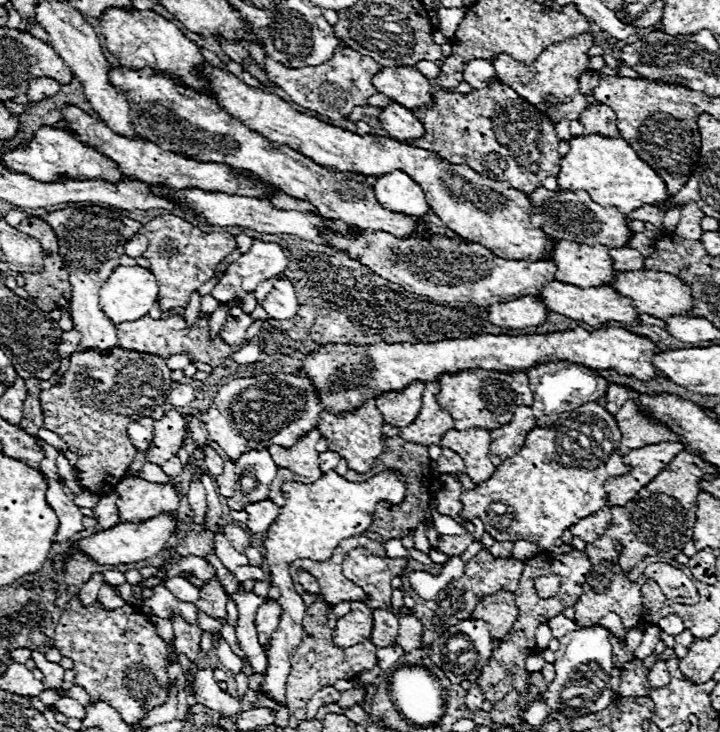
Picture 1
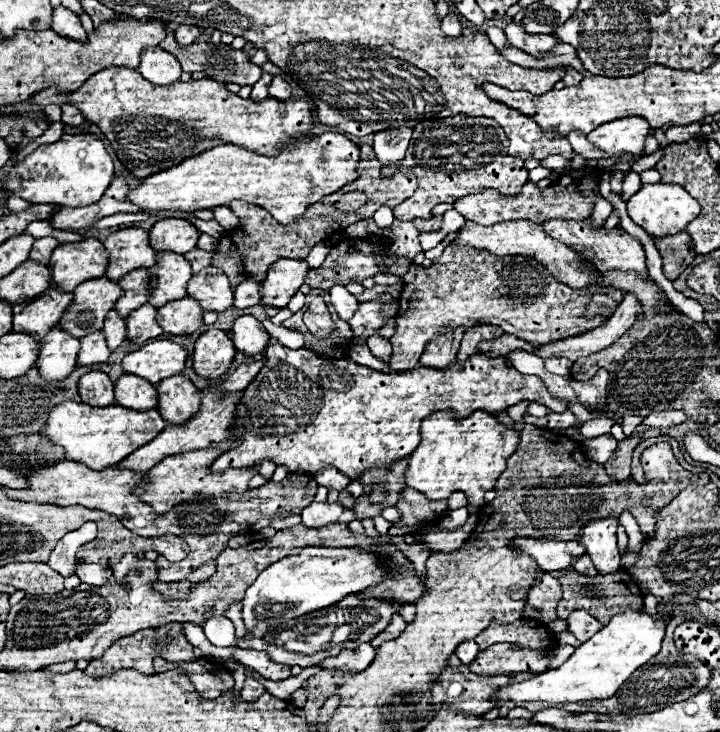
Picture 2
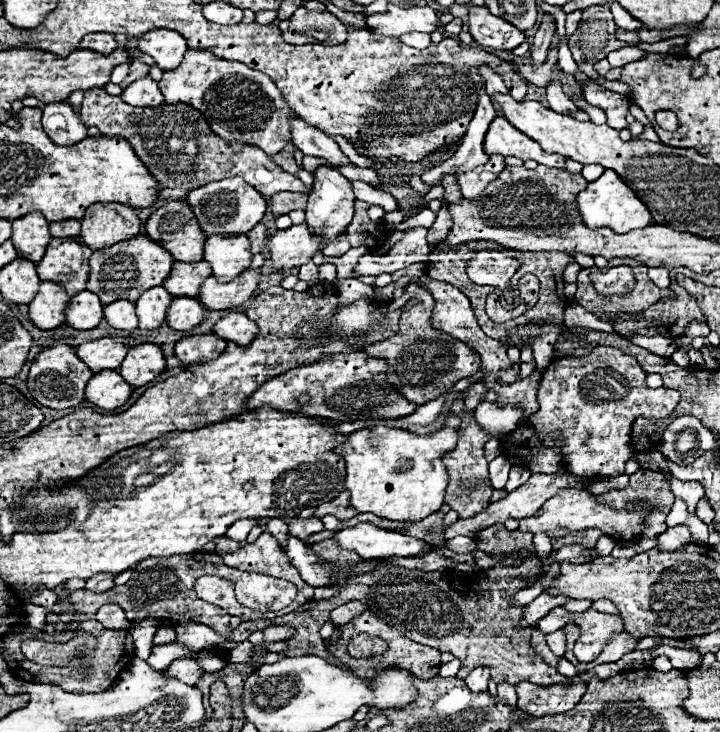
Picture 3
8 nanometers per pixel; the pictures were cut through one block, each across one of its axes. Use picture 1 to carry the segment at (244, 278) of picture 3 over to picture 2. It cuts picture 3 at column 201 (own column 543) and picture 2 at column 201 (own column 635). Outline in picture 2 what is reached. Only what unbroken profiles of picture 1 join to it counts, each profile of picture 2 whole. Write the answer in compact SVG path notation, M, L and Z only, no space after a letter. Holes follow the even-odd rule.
M186 296L182 300L172 300L166 302L162 308L158 308L158 324L162 326L164 332L176 334L176 336L186 336L196 332L204 322L202 322L202 308L198 300L192 296Z

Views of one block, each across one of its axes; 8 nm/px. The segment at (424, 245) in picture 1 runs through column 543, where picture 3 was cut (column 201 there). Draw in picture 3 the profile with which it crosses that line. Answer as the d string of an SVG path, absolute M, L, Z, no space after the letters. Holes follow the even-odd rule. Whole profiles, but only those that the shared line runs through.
M174 262L170 276L164 280L164 288L176 296L198 296L202 282L212 276L210 262Z

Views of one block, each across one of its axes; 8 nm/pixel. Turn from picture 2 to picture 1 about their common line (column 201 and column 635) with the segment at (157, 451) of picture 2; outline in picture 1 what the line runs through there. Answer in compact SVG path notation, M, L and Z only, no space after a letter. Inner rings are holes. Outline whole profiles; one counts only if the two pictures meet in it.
M628 400L618 414L614 416L618 430L622 434L620 440L620 452L624 450L634 450L638 446L650 446L654 442L674 442L678 436L670 432L664 424L648 420L634 404L634 400Z

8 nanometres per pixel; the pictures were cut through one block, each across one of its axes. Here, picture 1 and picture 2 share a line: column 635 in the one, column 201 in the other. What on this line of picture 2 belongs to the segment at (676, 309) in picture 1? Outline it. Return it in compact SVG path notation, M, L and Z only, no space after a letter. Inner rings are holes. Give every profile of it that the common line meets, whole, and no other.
M208 266L190 278L188 294L200 302L204 312L222 312L234 304L234 292L228 276L214 266Z

